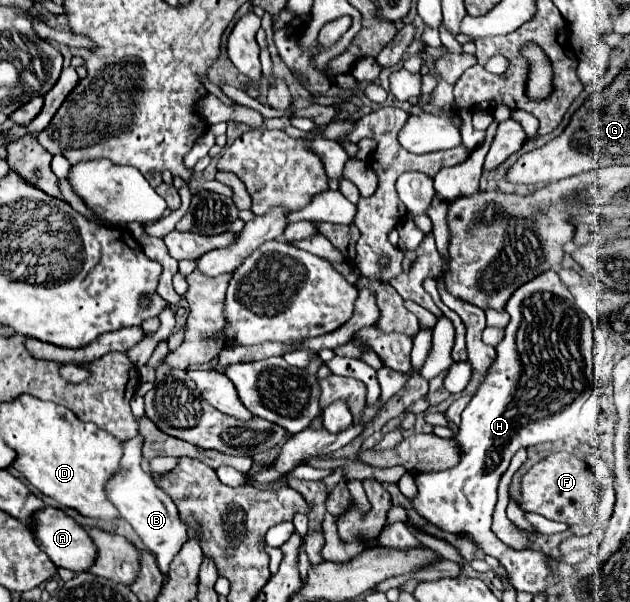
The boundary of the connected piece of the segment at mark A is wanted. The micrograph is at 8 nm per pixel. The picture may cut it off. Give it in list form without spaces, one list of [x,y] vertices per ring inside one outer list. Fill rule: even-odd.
[[[46,506],[46,508],[38,510],[34,514],[34,518],[30,520],[30,528],[32,528],[40,548],[48,554],[48,558],[56,566],[62,566],[62,568],[68,568],[74,572],[86,572],[88,566],[96,558],[96,548],[88,536],[88,532],[74,518],[70,518],[64,510],[58,510],[54,506]]]

